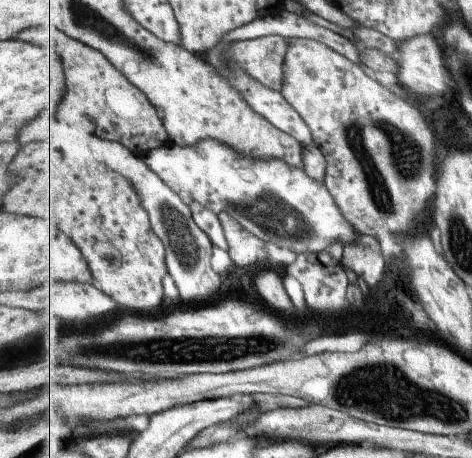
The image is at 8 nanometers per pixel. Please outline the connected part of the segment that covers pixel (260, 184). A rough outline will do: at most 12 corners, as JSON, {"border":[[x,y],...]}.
{"border":[[207,137],[145,156],[176,192],[264,242],[359,233],[326,184]]}

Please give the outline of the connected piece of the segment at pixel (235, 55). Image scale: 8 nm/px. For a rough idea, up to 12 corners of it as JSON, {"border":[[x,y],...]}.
{"border":[[281,35],[230,44],[224,63],[281,92],[291,41]]}

